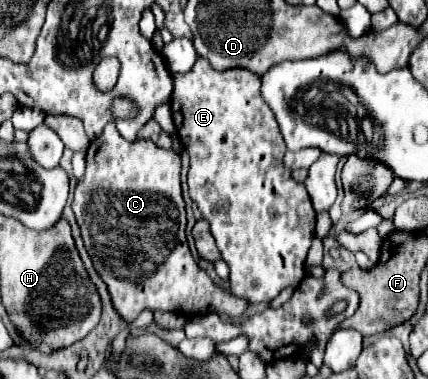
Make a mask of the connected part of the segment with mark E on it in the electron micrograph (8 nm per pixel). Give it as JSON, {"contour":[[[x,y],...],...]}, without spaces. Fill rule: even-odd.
{"contour":[[[199,57],[189,73],[173,77],[173,85],[173,121],[181,145],[191,157],[189,195],[197,203],[203,219],[211,223],[211,235],[231,269],[231,293],[251,304],[269,302],[285,287],[303,281],[305,257],[315,237],[315,211],[305,193],[305,185],[293,181],[289,169],[283,167],[287,147],[273,111],[267,109],[261,97],[261,79],[247,69],[215,71]]]}

